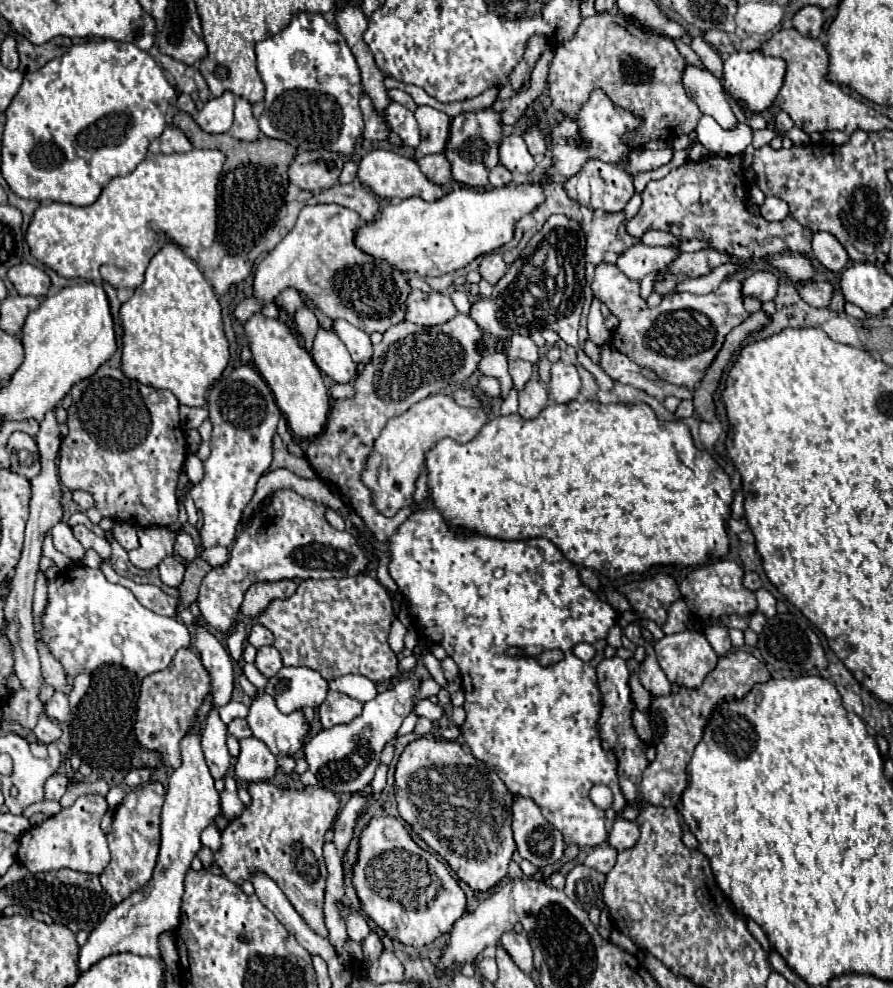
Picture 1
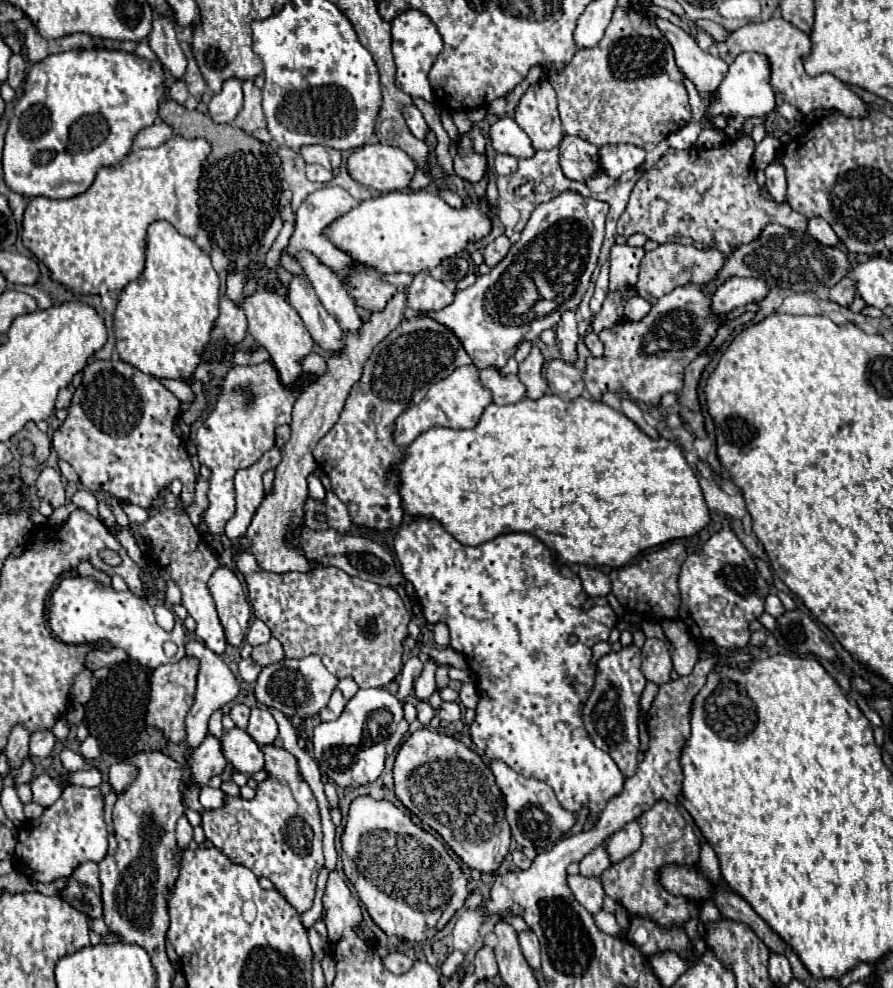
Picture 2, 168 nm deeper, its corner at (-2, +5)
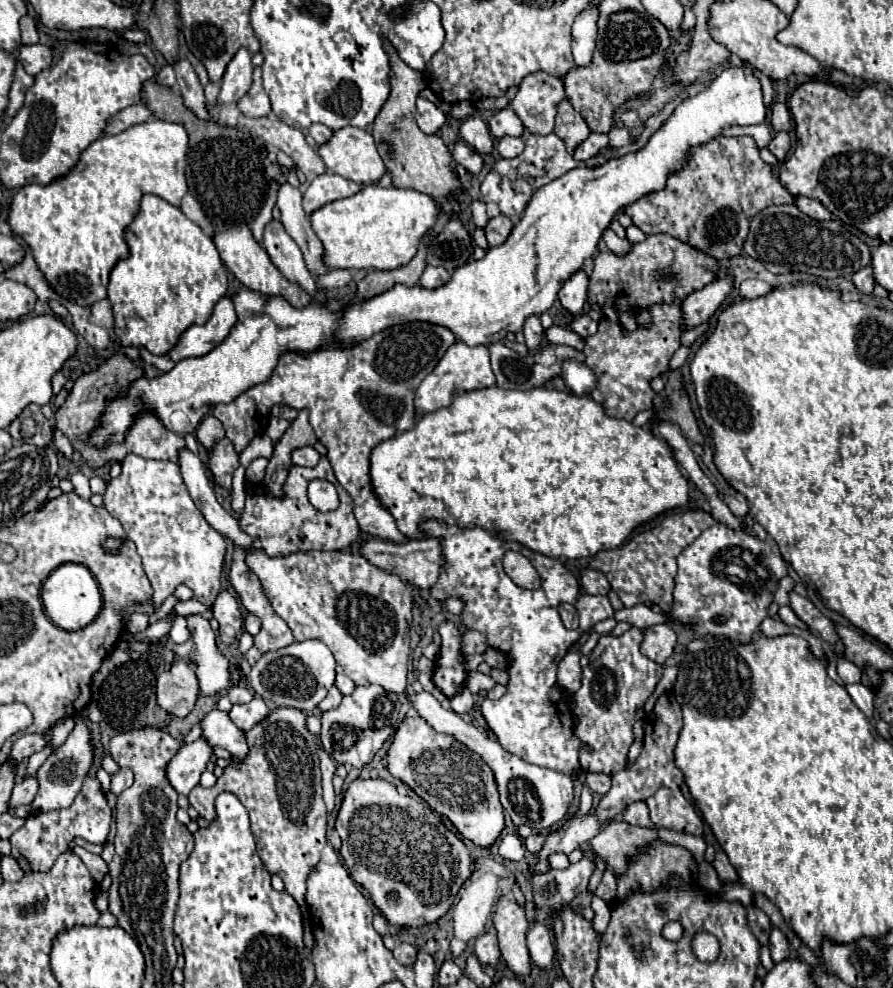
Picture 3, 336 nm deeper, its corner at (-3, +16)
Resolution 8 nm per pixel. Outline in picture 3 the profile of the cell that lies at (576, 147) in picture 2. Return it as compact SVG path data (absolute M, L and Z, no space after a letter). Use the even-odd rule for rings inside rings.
M567 98L561 100L557 106L557 116L555 116L555 134L563 138L567 150L577 148L589 136L589 132L591 130L587 128L581 114L573 108L573 104Z

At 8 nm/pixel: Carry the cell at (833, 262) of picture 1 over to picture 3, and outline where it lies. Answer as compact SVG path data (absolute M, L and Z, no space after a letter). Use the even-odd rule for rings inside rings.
M793 196L793 204L813 220L831 220L831 212L819 200L805 198L805 196Z

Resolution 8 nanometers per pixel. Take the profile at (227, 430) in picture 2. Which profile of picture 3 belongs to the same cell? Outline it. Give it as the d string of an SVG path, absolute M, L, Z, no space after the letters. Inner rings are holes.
M407 322L407 324L387 328L375 336L371 336L369 340L357 342L351 348L321 348L321 350L313 350L313 352L289 352L289 354L281 356L277 368L273 370L271 378L267 382L249 388L247 392L243 392L229 404L217 404L211 410L211 414L223 422L227 438L233 442L235 450L241 452L255 434L265 430L267 416L269 416L269 410L273 404L309 408L311 410L311 426L317 434L317 440L321 440L327 448L327 454L329 454L327 458L333 466L337 480L353 498L353 512L355 512L355 518L357 518L361 530L369 536L383 538L383 540L389 540L395 544L403 544L407 538L397 530L395 518L381 506L381 502L377 500L377 496L371 490L369 454L379 442L383 442L399 432L405 432L417 424L415 392L417 392L421 380L427 374L431 374L433 368L437 366L437 352L441 358L453 342L457 342L455 334L443 326L429 324L429 322Z

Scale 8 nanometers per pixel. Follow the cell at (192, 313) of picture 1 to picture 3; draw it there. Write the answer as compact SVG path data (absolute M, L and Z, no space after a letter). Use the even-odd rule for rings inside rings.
M155 194L141 196L139 212L125 232L125 242L129 256L113 266L107 286L107 298L115 316L115 334L123 346L145 346L151 354L167 354L191 324L205 324L209 320L215 304L227 292L227 270L213 240L177 206Z

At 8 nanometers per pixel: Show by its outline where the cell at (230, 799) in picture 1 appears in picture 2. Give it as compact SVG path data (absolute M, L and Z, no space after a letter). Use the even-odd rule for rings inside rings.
M204 787L200 791L200 803L206 809L216 809L216 807L224 807L226 803L226 793L222 789L212 789L212 787Z

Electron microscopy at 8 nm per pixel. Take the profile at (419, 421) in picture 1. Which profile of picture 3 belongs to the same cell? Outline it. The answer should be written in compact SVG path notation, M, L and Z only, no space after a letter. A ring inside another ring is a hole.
M457 340L455 344L451 344L447 348L445 356L437 362L435 370L417 388L417 396L415 396L417 414L423 416L427 412L449 406L453 402L455 390L479 390L479 388L487 388L487 386L495 386L495 374L489 364L489 348L487 346L473 346L471 348L465 342Z

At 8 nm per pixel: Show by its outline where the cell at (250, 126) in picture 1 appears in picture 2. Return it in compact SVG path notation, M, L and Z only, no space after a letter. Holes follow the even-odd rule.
M244 81L244 107L234 123L246 133L254 133L256 129L266 127L262 113L262 91L254 87L254 81Z

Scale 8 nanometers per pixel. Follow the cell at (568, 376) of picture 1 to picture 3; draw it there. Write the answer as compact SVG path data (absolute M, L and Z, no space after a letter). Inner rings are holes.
M581 268L581 272L575 272L563 286L559 292L559 300L561 300L561 312L569 314L569 316L577 316L583 310L583 304L587 300L587 288L589 288L589 276L587 272Z

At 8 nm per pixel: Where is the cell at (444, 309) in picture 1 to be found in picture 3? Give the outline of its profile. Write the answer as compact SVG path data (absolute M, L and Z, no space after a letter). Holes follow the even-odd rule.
M427 266L423 276L421 276L421 286L423 288L439 288L443 284L447 284L451 278L451 274L445 268L435 268L435 266Z

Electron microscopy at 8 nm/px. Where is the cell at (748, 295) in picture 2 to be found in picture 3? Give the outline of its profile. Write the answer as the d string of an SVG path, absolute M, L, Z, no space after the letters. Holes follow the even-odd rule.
M725 278L725 280L713 280L705 288L689 294L681 302L681 312L683 312L681 324L683 324L683 328L691 330L691 328L707 322L709 316L719 308L719 304L731 292L731 288L733 288L733 282Z

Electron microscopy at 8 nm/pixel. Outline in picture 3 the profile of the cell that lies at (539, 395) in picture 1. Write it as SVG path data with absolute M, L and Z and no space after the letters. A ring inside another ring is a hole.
M529 316L529 320L525 320L523 334L525 334L527 348L535 350L539 346L539 342L541 342L541 336L543 336L543 326L541 326L541 322L539 322L537 316Z

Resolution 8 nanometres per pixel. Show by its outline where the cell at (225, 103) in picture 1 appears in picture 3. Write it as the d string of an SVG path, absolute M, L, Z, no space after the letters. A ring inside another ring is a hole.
M239 48L225 70L217 102L229 104L229 102L237 102L241 96L245 96L245 92L249 90L249 84L251 84L251 74L253 74L251 52L247 48Z

